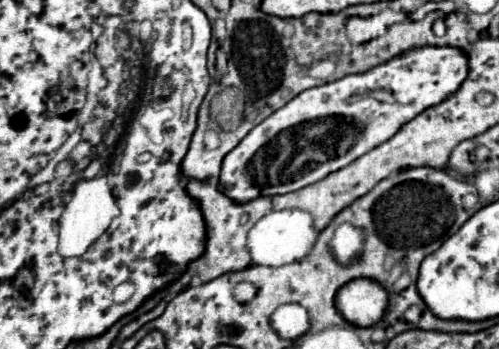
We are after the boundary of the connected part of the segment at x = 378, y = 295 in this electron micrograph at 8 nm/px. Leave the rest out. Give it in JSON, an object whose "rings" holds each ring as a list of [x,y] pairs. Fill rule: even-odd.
{"rings":[[[350,279],[338,289],[334,299],[338,313],[356,327],[376,325],[388,309],[388,291],[374,279]]]}

